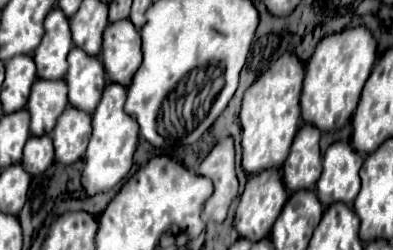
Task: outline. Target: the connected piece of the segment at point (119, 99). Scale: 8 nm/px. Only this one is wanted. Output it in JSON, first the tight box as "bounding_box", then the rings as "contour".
{"bounding_box":[83,82,139,194],"contour":[[[109,82],[103,90],[103,98],[99,106],[93,112],[93,132],[85,152],[85,170],[83,170],[83,186],[87,194],[105,192],[117,184],[123,184],[123,180],[131,170],[139,126],[135,118],[123,110],[125,98],[127,98],[125,86],[117,82]]]}

